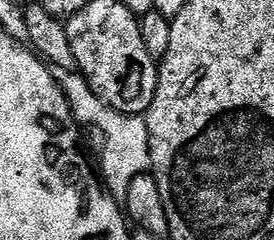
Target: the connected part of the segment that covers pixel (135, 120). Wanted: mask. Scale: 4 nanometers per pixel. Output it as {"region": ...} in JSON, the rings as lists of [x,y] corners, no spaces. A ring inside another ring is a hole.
{"region":[[[54,68],[54,77],[59,86],[64,90],[64,98],[68,106],[74,111],[74,119],[79,125],[93,126],[104,130],[106,145],[100,154],[100,179],[112,198],[119,202],[125,202],[128,198],[128,190],[132,182],[136,182],[138,176],[147,175],[151,171],[150,166],[150,135],[146,125],[145,115],[129,116],[120,110],[112,110],[96,95],[88,86],[88,82],[81,72],[69,68]]]}

